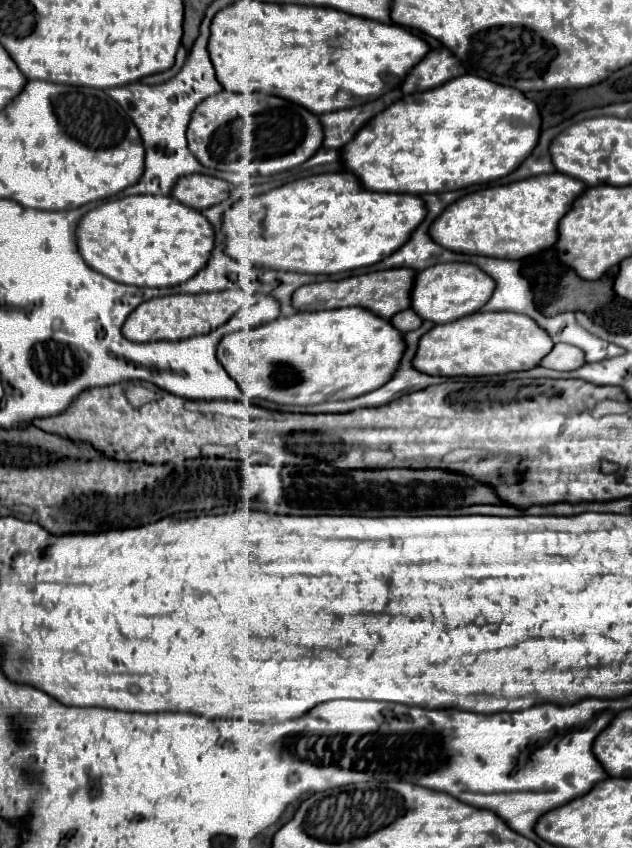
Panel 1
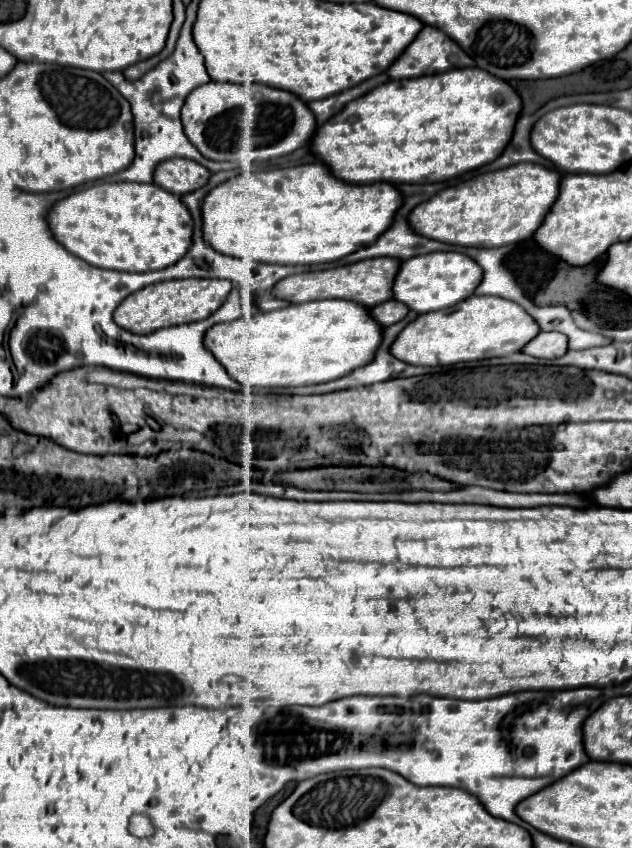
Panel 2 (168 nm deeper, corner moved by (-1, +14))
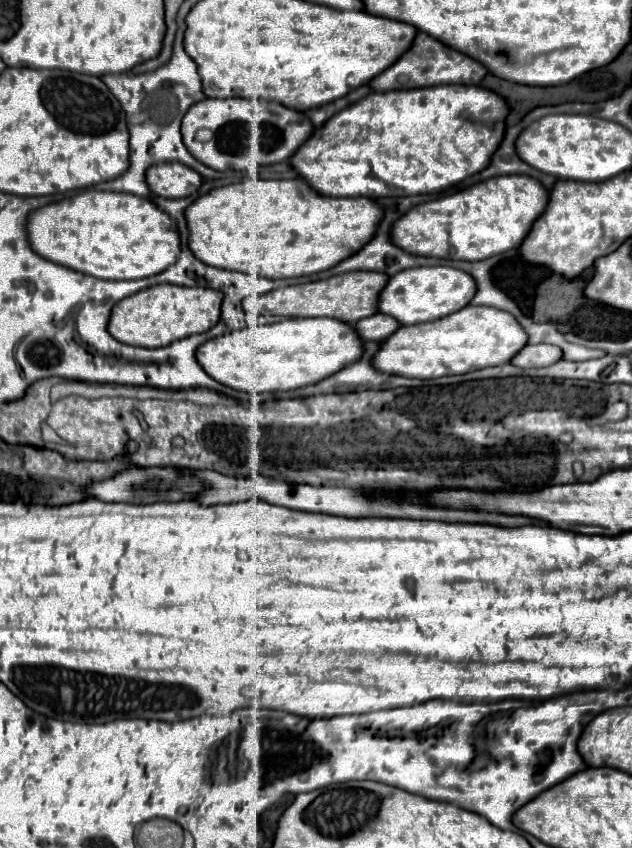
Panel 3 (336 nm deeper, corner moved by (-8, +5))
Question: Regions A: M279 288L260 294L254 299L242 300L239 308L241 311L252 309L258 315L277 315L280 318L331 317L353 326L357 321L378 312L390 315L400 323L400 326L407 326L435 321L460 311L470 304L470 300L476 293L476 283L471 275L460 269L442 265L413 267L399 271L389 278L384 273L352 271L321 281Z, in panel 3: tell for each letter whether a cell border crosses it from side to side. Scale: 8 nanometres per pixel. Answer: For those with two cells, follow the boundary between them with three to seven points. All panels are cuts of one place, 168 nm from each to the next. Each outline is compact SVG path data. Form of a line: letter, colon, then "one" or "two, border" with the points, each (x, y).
A: two, border (389, 278), (379, 291), (376, 304), (377, 311)

